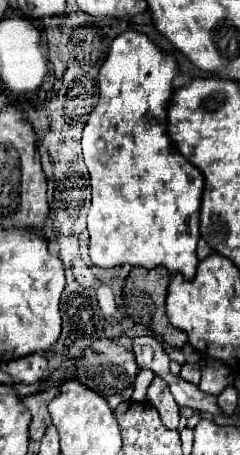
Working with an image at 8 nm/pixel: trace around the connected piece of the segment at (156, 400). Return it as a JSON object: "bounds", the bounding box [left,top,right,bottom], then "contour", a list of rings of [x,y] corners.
{"bounds":[146,376,180,430],"contour":[[[158,376],[152,380],[152,384],[148,388],[146,402],[152,404],[158,410],[158,414],[160,414],[166,428],[172,428],[172,430],[178,428],[178,420],[180,420],[178,404],[176,404],[174,396],[170,394],[168,384],[164,384],[164,380],[160,380]]]}

